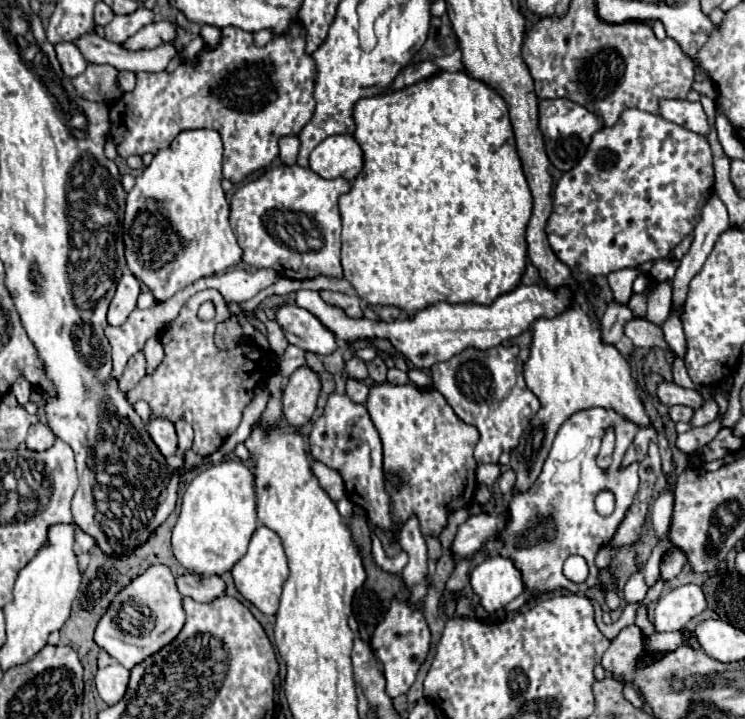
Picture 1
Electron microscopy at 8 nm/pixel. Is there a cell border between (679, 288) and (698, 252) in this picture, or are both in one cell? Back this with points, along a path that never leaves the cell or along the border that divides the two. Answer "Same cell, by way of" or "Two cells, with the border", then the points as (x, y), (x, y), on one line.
Same cell, by way of (691, 271)

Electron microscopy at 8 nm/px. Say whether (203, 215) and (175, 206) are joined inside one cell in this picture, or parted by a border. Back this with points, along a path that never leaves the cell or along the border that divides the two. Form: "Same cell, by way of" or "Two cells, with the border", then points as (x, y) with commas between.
Same cell, by way of (181, 217)

